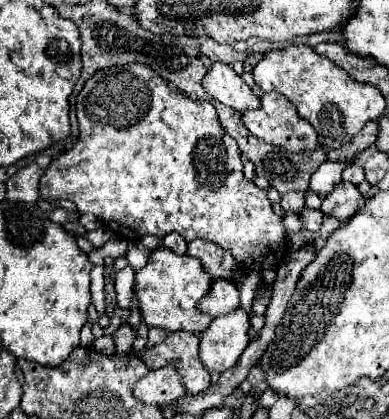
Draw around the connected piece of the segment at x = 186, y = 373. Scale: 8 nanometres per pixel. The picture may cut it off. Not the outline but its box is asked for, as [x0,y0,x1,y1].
[142,333,210,393]

